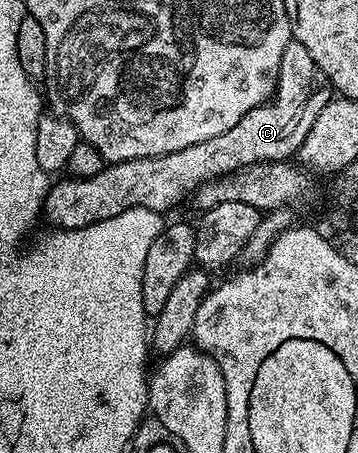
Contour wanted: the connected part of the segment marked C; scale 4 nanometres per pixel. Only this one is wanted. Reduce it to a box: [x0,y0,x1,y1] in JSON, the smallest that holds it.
[41,41,332,231]

